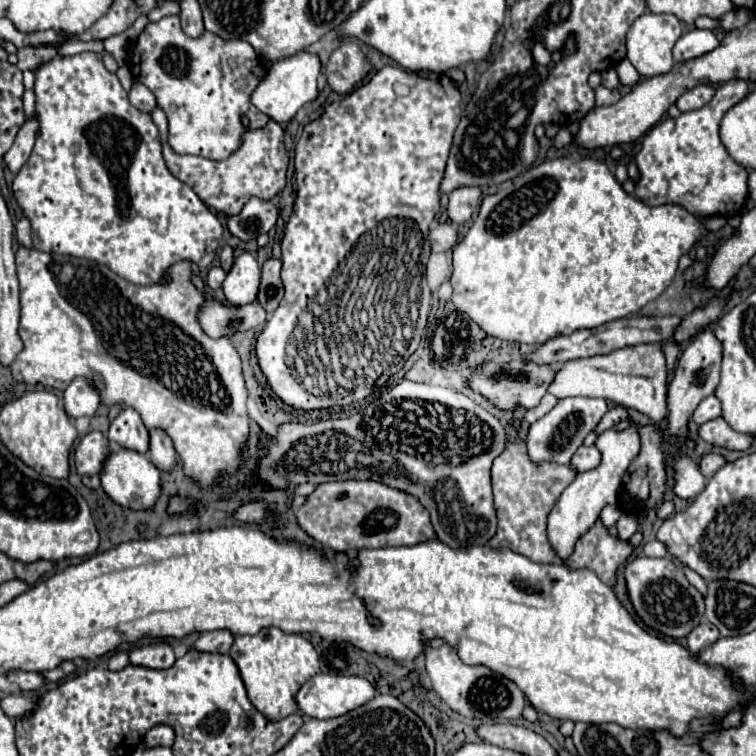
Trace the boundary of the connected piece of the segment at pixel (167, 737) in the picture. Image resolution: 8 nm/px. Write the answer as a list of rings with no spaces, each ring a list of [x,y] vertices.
[[[155,725],[153,729],[147,731],[147,735],[143,737],[143,741],[149,743],[149,747],[157,747],[157,745],[171,747],[173,741],[175,741],[175,731],[169,725]]]

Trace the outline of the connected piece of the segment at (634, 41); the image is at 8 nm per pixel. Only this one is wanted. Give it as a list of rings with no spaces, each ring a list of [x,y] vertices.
[[[643,13],[633,21],[627,33],[627,59],[639,71],[641,77],[655,77],[671,71],[673,67],[673,45],[683,35],[681,21],[675,15]]]

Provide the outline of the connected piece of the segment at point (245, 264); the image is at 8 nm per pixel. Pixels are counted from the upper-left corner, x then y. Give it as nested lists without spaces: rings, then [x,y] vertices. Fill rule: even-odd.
[[[243,253],[235,259],[231,271],[223,281],[223,293],[229,303],[241,307],[253,303],[259,293],[261,271],[251,253]]]

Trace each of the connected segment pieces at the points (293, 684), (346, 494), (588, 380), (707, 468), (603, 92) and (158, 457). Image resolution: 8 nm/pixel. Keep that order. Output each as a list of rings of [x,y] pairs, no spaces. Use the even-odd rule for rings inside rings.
[[[269,627],[257,635],[237,635],[229,649],[229,657],[239,667],[249,701],[273,721],[297,711],[295,693],[309,677],[319,673],[319,655],[315,647],[303,635],[287,635],[277,627]]]
[[[341,481],[323,483],[297,511],[297,525],[323,547],[333,551],[345,551],[349,557],[361,547],[389,547],[389,545],[413,545],[425,539],[435,539],[425,507],[401,491],[393,491],[383,483],[373,481]]]
[[[637,345],[637,347],[623,347],[609,355],[597,355],[587,359],[573,359],[563,363],[553,387],[549,387],[559,399],[587,395],[587,397],[601,397],[615,401],[623,407],[631,407],[643,415],[647,415],[653,423],[661,423],[667,415],[665,397],[667,397],[667,367],[665,355],[659,345]]]
[[[709,453],[701,459],[701,473],[709,479],[717,469],[721,469],[725,465],[725,459],[721,455],[715,455],[715,453]]]
[[[597,87],[595,89],[595,101],[597,101],[597,107],[603,107],[603,105],[613,105],[621,99],[619,91],[617,89],[607,89],[607,87]]]
[[[151,429],[149,435],[151,435],[151,443],[149,443],[147,455],[153,461],[153,465],[161,471],[173,469],[177,453],[175,453],[175,447],[173,447],[173,441],[169,439],[169,435],[163,429]]]

